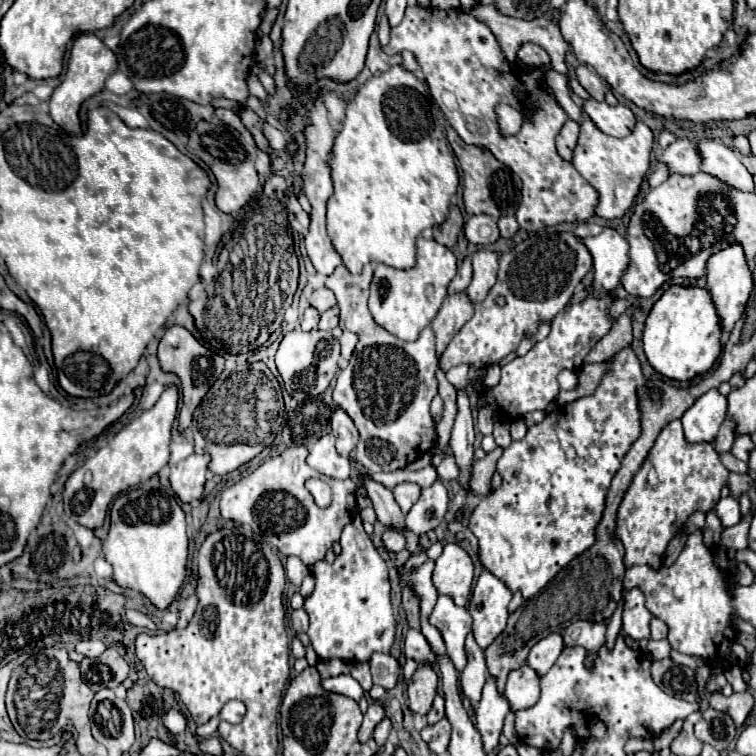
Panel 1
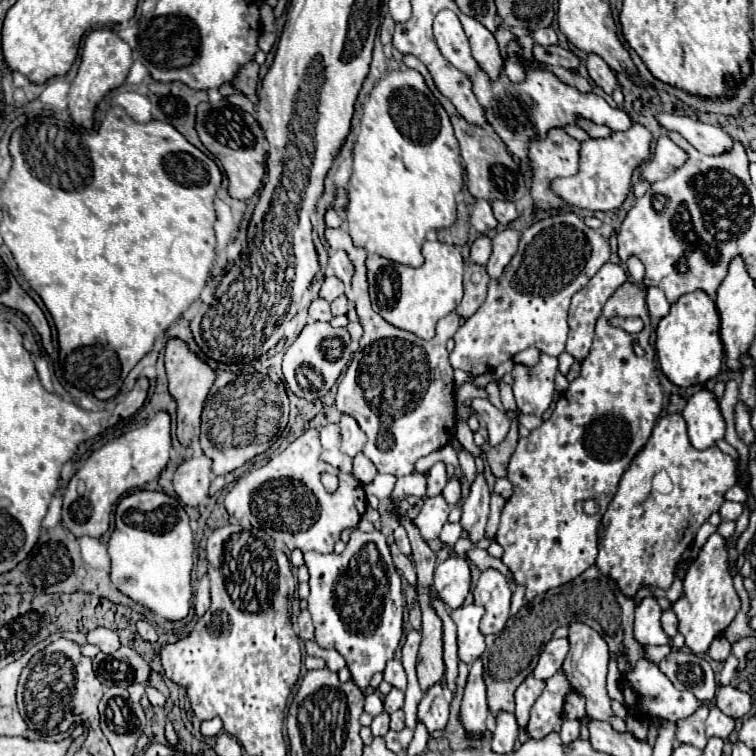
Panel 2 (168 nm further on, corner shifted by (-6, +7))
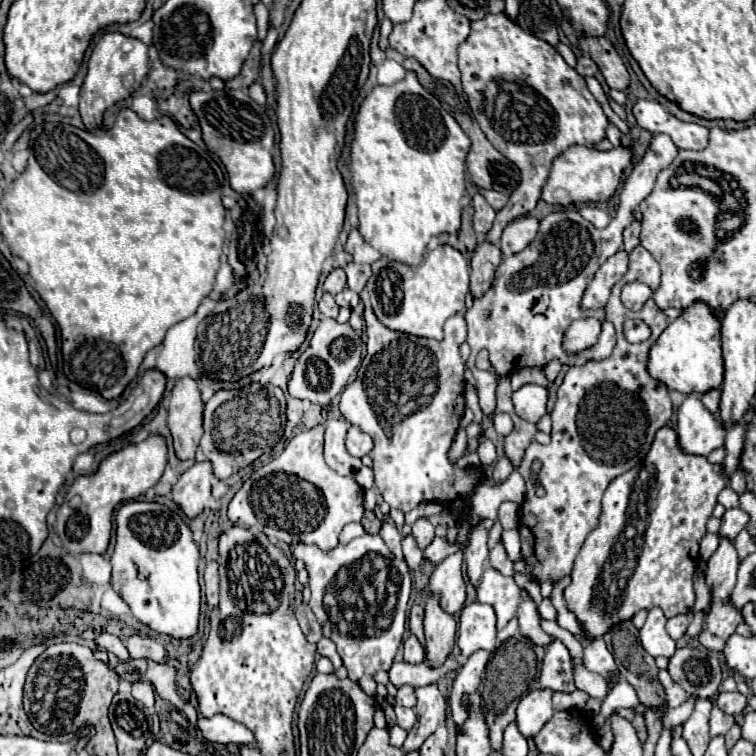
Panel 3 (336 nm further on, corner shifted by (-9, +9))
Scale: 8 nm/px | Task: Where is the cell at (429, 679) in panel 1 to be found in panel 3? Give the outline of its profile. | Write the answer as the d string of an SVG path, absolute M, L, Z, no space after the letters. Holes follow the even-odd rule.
M426 595L424 607L424 633L426 633L426 663L440 667L452 653L456 641L456 621L452 615L442 611L438 595Z

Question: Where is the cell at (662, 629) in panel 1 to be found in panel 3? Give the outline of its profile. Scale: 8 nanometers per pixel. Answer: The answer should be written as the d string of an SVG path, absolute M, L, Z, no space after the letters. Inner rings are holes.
M676 615L676 617L670 617L670 619L668 619L666 629L668 629L668 633L670 633L672 639L680 639L680 637L686 633L688 623L690 623L688 615Z

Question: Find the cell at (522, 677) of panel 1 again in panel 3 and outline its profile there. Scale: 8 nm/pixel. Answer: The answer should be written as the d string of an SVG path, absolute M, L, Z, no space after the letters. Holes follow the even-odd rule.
M534 689L526 693L516 707L516 723L524 737L534 737L546 721L552 719L552 691Z

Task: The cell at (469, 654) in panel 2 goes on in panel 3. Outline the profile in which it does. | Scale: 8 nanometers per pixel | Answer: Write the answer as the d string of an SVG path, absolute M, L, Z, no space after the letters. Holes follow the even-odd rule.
M474 601L462 609L458 621L458 647L464 657L470 657L478 649L496 649L496 615L490 605Z

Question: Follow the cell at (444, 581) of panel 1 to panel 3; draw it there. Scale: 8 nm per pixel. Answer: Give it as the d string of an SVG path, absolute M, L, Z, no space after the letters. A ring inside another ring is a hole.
M462 551L438 563L430 577L430 591L440 593L440 607L446 613L458 613L466 601L466 581L462 575Z

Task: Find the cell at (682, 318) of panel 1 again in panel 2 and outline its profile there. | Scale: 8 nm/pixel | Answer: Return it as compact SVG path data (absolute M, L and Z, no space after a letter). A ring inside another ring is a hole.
M703 291L679 297L657 327L657 359L665 377L677 387L691 387L713 379L721 371L723 343L719 337L719 313Z

